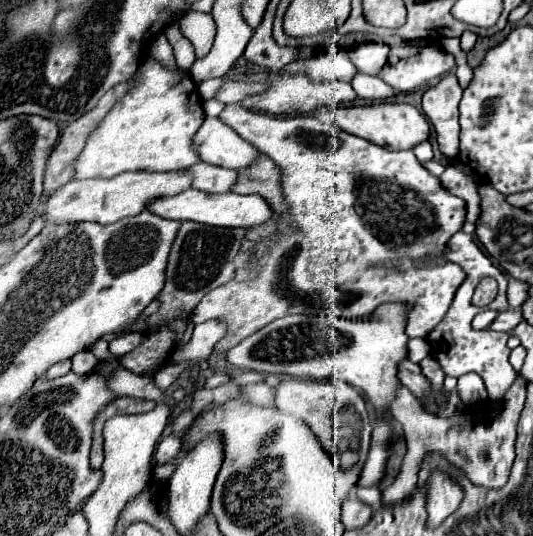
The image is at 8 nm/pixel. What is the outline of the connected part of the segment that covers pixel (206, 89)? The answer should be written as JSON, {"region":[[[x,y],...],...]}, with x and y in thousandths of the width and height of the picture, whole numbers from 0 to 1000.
{"region":[[[415,146],[390,147],[373,157],[371,172],[383,187],[398,185],[417,157],[418,147]]]}

